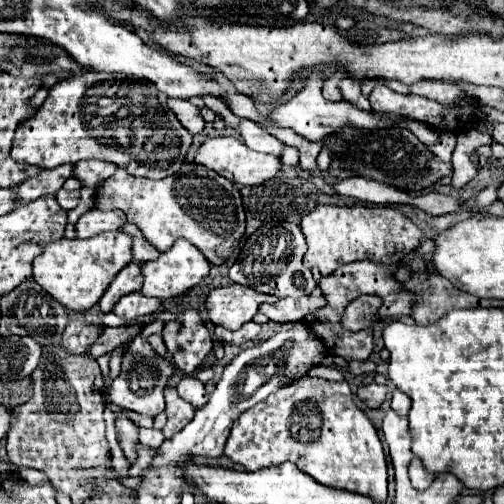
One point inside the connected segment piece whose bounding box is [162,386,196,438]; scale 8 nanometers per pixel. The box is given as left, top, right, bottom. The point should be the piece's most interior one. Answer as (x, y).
(179, 412)

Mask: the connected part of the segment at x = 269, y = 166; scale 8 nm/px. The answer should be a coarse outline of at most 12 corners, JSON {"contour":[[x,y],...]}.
{"contour":[[232,136],[208,138],[194,162],[258,186],[280,172],[280,158]]}

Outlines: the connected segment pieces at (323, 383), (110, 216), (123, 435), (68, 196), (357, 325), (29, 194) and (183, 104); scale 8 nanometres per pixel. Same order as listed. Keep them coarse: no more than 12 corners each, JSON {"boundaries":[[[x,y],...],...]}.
{"boundaries":[[[300,378],[246,410],[226,456],[294,462],[386,500],[386,458],[348,382]],[[90,210],[76,222],[76,238],[120,230],[122,210]],[[116,420],[116,434],[126,460],[134,464],[138,426]],[[64,188],[56,194],[58,204],[68,212],[78,206],[80,192]],[[360,296],[348,304],[342,326],[366,330],[382,306],[378,296]],[[72,164],[42,170],[16,188],[14,200],[26,204],[54,196],[70,176]],[[168,100],[180,124],[198,134],[204,128],[200,110],[188,100]]]}

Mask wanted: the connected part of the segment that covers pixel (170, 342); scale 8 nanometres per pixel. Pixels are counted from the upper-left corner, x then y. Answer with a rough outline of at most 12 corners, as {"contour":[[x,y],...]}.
{"contour":[[196,310],[168,322],[162,338],[176,368],[194,374],[212,350]]}

